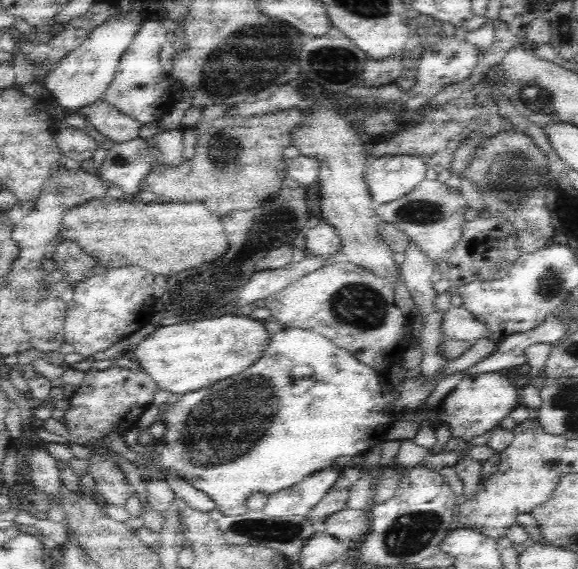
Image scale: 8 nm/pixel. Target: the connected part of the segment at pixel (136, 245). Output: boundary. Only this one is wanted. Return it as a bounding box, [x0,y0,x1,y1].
[59,197,227,276]

